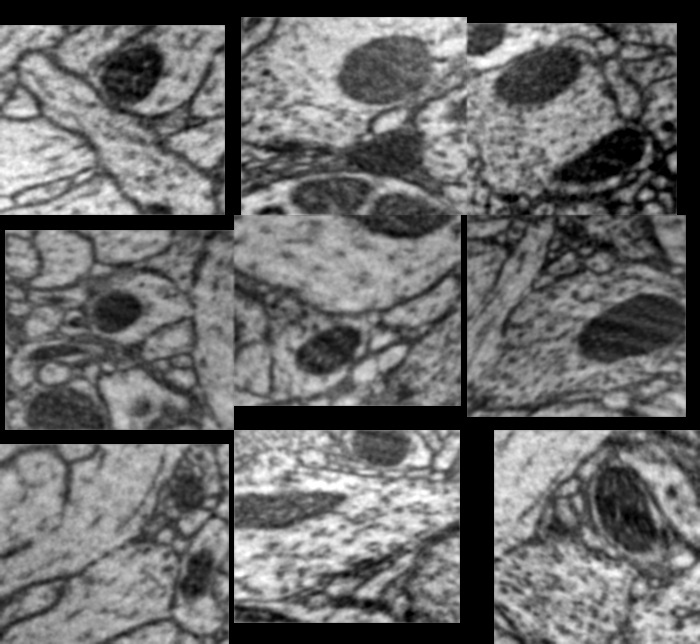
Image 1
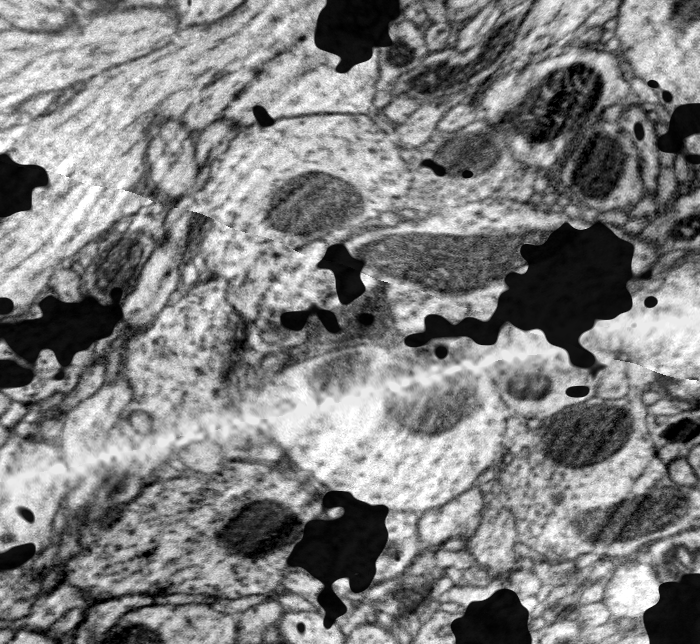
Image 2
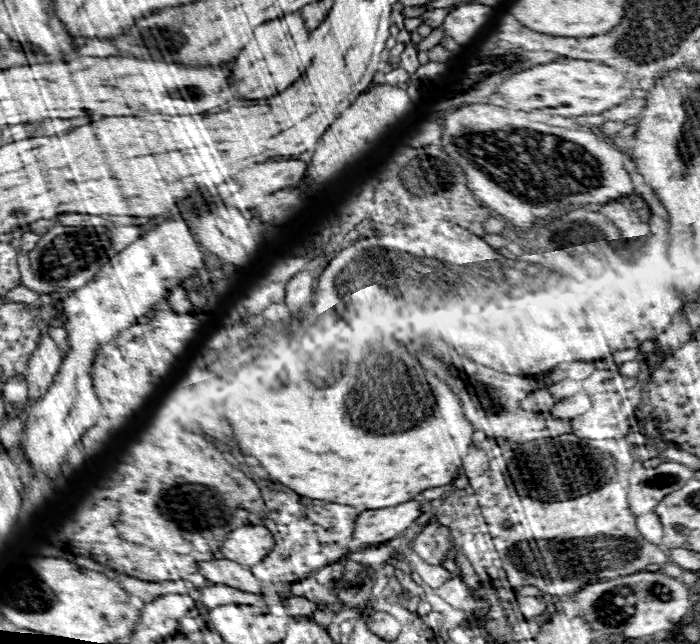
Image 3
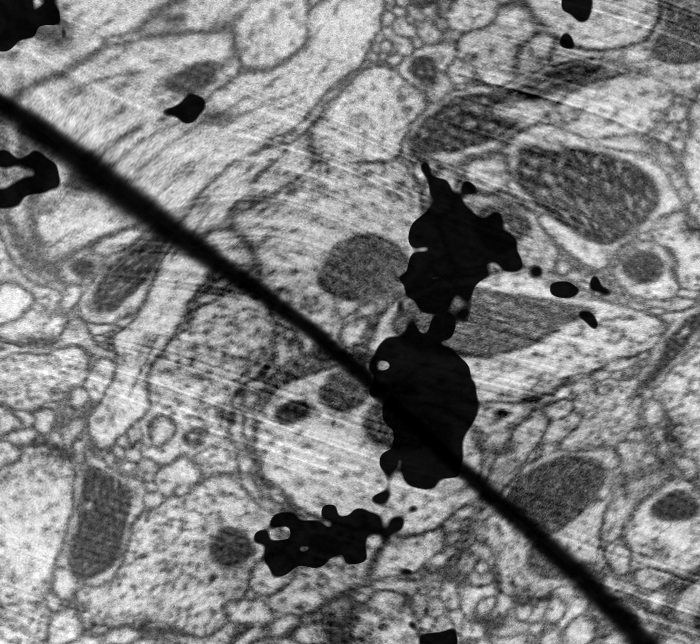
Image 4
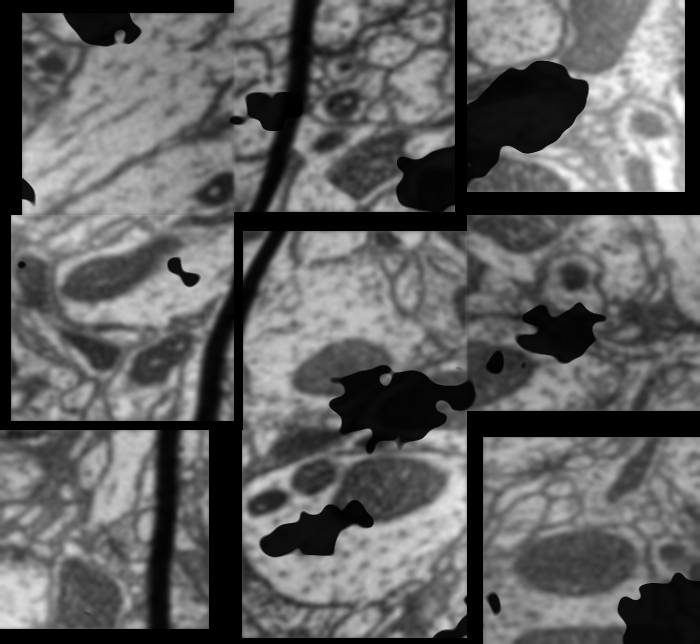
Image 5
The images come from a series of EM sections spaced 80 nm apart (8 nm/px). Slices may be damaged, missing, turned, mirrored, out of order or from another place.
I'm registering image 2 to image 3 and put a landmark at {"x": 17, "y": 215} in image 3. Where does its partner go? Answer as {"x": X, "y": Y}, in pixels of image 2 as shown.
{"x": 72, "y": 228}

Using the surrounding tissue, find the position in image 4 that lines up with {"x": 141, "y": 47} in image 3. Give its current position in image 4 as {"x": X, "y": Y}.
{"x": 146, "y": 36}

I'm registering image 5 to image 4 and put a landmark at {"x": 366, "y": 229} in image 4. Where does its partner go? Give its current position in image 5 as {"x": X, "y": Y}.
{"x": 342, "y": 332}

